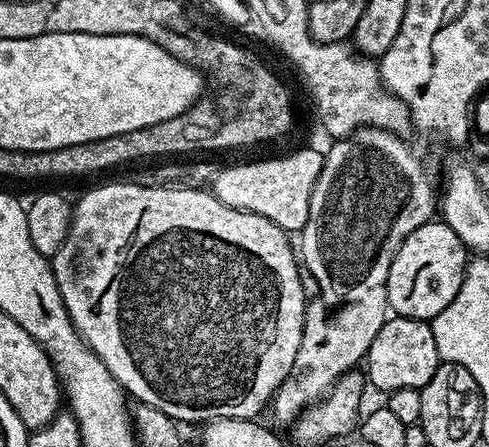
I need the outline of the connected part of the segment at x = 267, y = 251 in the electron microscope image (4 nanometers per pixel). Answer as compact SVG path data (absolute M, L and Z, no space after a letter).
M130 182L103 184L100 188L89 189L79 201L74 201L71 229L61 250L57 250L53 257L55 281L65 302L67 317L83 341L95 351L97 358L105 362L109 374L113 374L128 397L161 410L161 414L176 422L206 422L217 418L249 420L258 417L258 412L270 405L272 396L293 370L297 349L301 347L303 315L308 301L302 294L301 264L296 249L295 252L291 249L291 240L292 237L269 222L269 218L225 206L207 190L146 188Z

